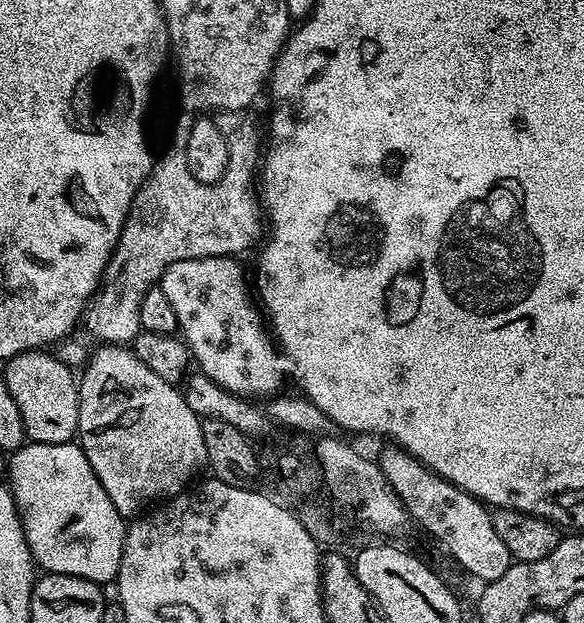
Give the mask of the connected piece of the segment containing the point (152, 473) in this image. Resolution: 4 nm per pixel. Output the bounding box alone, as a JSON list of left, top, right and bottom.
[78,343,207,519]

